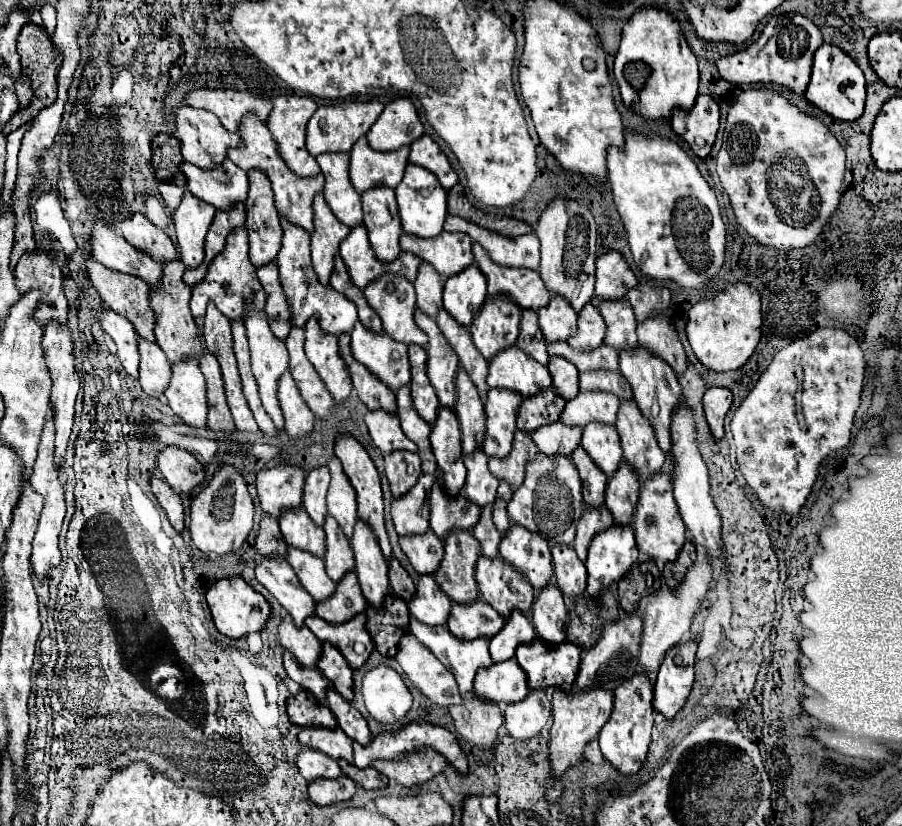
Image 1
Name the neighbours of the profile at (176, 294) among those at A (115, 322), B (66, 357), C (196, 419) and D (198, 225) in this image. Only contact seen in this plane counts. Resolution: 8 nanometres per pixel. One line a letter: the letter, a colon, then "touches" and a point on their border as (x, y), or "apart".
A: apart
B: apart
C: touches (185, 359)
D: touches (182, 263)

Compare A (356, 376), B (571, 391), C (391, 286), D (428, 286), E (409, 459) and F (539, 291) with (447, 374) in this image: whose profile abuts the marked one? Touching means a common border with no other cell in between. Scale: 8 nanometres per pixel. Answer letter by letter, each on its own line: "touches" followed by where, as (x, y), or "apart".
A: apart
B: apart
C: touches (421, 330)
D: touches (426, 314)
E: apart
F: apart

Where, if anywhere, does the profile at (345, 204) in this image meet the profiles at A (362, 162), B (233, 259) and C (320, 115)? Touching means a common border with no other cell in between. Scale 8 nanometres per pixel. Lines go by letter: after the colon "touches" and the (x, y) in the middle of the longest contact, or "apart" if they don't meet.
A: touches (349, 176)
B: apart
C: touches (332, 152)

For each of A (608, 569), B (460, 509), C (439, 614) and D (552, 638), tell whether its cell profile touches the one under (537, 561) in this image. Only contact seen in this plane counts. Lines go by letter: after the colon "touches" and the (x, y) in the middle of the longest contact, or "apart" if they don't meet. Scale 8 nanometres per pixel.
A: apart
B: apart
C: apart
D: touches (545, 586)

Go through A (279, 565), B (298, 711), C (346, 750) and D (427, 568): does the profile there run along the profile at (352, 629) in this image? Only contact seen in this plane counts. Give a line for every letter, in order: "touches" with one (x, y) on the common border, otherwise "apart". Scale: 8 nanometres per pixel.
A: touches (307, 618)
B: apart
C: apart
D: apart

